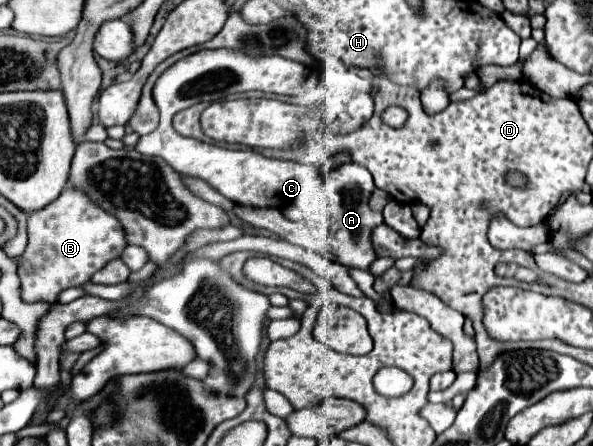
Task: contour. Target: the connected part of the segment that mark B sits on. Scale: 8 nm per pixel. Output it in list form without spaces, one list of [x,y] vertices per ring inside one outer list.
[[[66,187],[52,205],[46,205],[44,209],[28,217],[28,245],[18,259],[18,279],[20,279],[22,301],[28,301],[28,303],[42,301],[50,305],[56,303],[60,291],[70,287],[82,287],[84,283],[88,283],[96,271],[100,271],[112,259],[118,259],[126,249],[126,245],[128,245],[126,231],[112,213],[96,205],[92,197],[84,193],[80,187]]]

